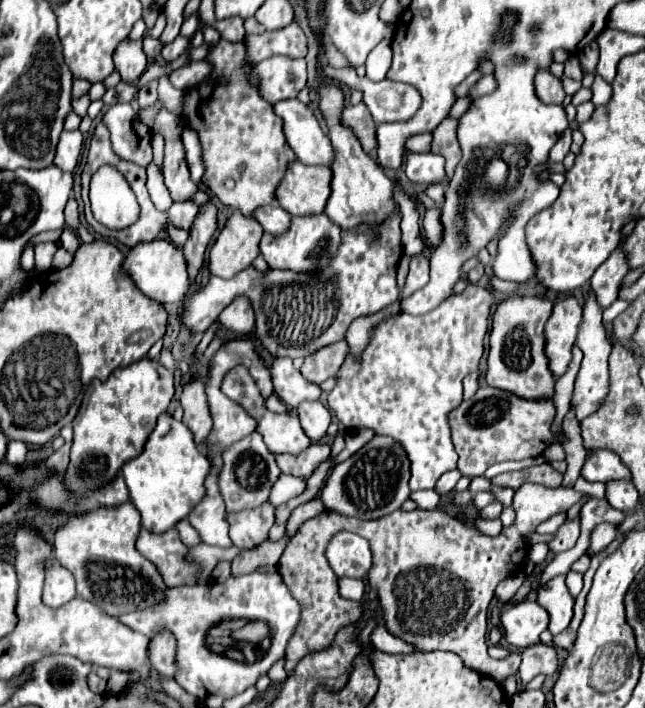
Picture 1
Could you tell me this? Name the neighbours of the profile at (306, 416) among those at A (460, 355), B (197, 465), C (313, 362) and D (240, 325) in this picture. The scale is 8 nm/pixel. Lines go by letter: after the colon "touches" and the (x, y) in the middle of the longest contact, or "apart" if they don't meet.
A: touches (330, 411)
B: apart
C: apart
D: apart

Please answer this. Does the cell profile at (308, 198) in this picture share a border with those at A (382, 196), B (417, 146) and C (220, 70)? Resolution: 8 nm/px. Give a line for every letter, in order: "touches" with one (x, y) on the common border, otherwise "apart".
A: touches (330, 189)
B: apart
C: touches (281, 179)

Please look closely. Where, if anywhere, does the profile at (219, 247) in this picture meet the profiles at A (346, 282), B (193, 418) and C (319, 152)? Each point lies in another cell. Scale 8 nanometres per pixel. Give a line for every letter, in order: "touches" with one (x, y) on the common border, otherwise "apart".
A: touches (233, 275)
B: apart
C: apart

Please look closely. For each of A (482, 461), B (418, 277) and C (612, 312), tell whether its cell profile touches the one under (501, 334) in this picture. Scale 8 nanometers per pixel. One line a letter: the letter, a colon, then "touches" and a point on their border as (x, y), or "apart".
A: touches (516, 394)
B: apart
C: apart

